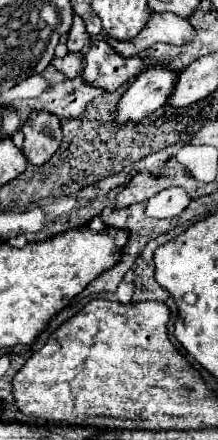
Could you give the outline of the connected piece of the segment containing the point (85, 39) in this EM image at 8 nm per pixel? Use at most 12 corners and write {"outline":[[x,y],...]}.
{"outline":[[74,16],[68,34],[70,52],[80,52],[90,36],[84,30],[82,18]]}

